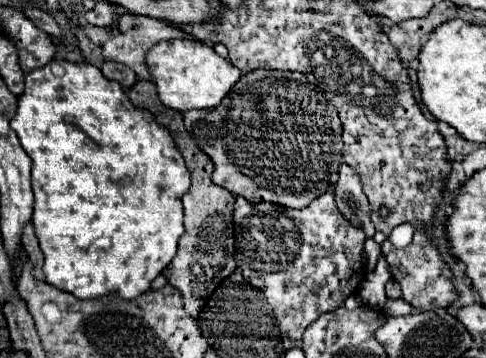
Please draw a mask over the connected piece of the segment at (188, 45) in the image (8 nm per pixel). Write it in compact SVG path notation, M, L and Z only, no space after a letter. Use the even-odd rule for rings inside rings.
M173 39L159 41L145 55L145 65L157 85L157 95L165 107L177 109L179 113L189 109L211 109L221 103L233 83L241 77L231 61L219 57L211 45L195 39Z

